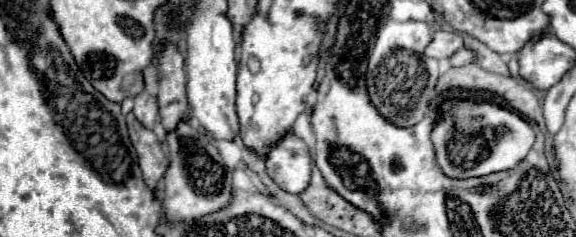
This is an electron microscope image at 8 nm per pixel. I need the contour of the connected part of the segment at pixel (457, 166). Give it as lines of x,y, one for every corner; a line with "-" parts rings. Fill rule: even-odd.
446,100
440,106
442,120
432,132
436,158
444,174
454,178
486,176
500,170
514,168
530,152
534,144
532,126
510,110
490,102
468,102
468,100

